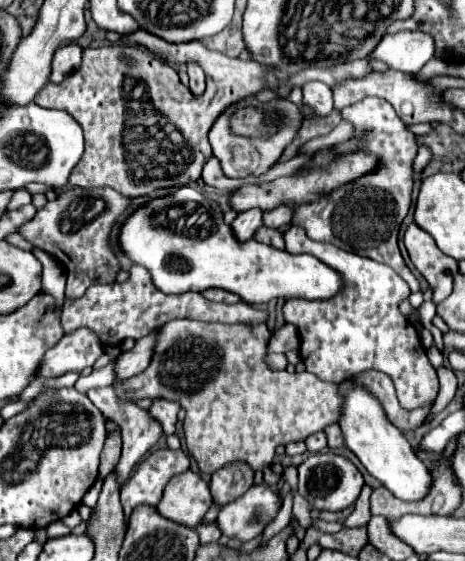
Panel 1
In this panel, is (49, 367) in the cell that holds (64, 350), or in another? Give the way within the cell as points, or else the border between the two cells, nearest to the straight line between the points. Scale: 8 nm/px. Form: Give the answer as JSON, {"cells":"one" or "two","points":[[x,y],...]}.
{"cells":"one","points":[[57,360]]}

